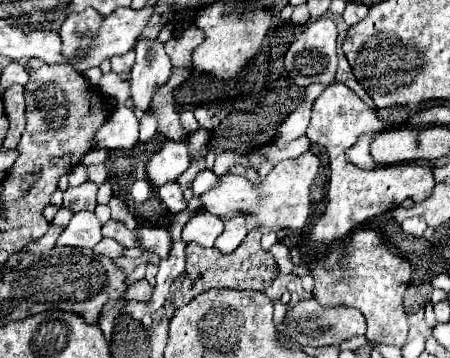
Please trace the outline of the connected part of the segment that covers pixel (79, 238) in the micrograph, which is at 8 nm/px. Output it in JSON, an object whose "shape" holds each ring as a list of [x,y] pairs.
{"shape":[[[79,212],[65,226],[55,246],[69,248],[93,248],[101,240],[101,222],[93,212]]]}

